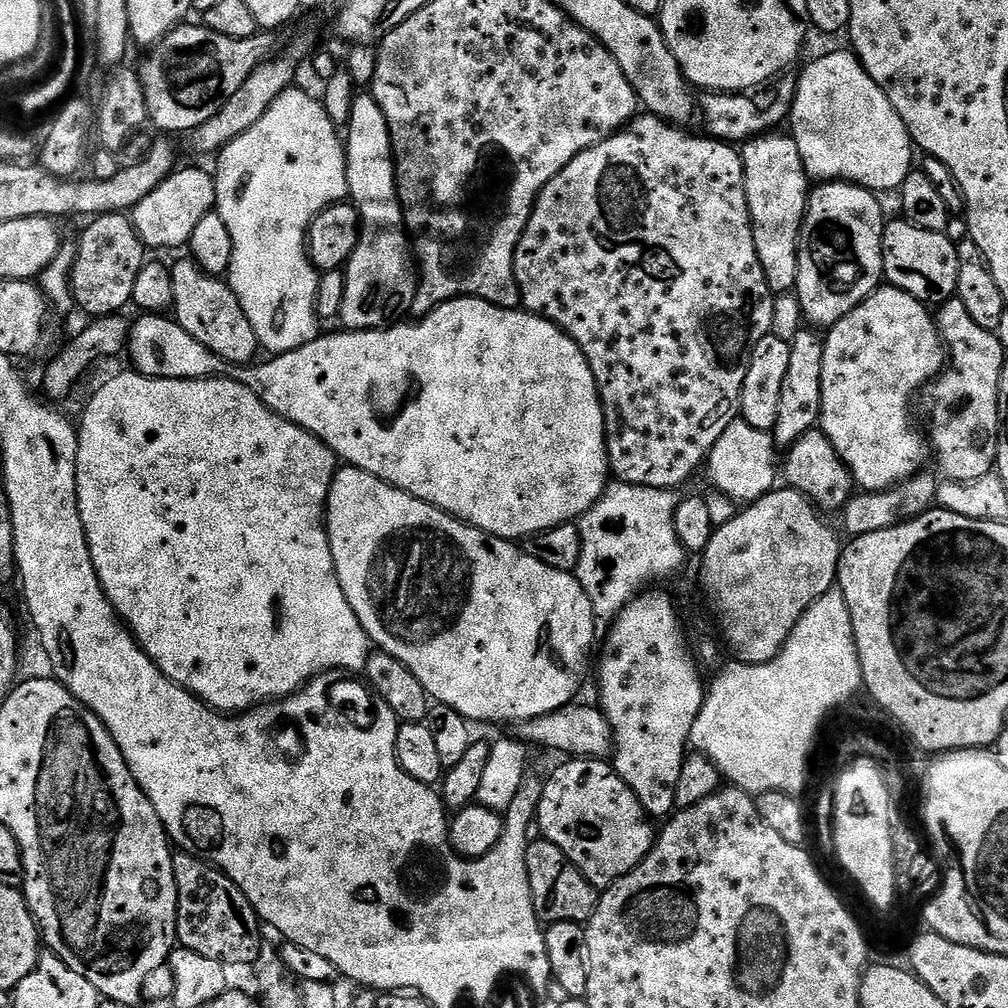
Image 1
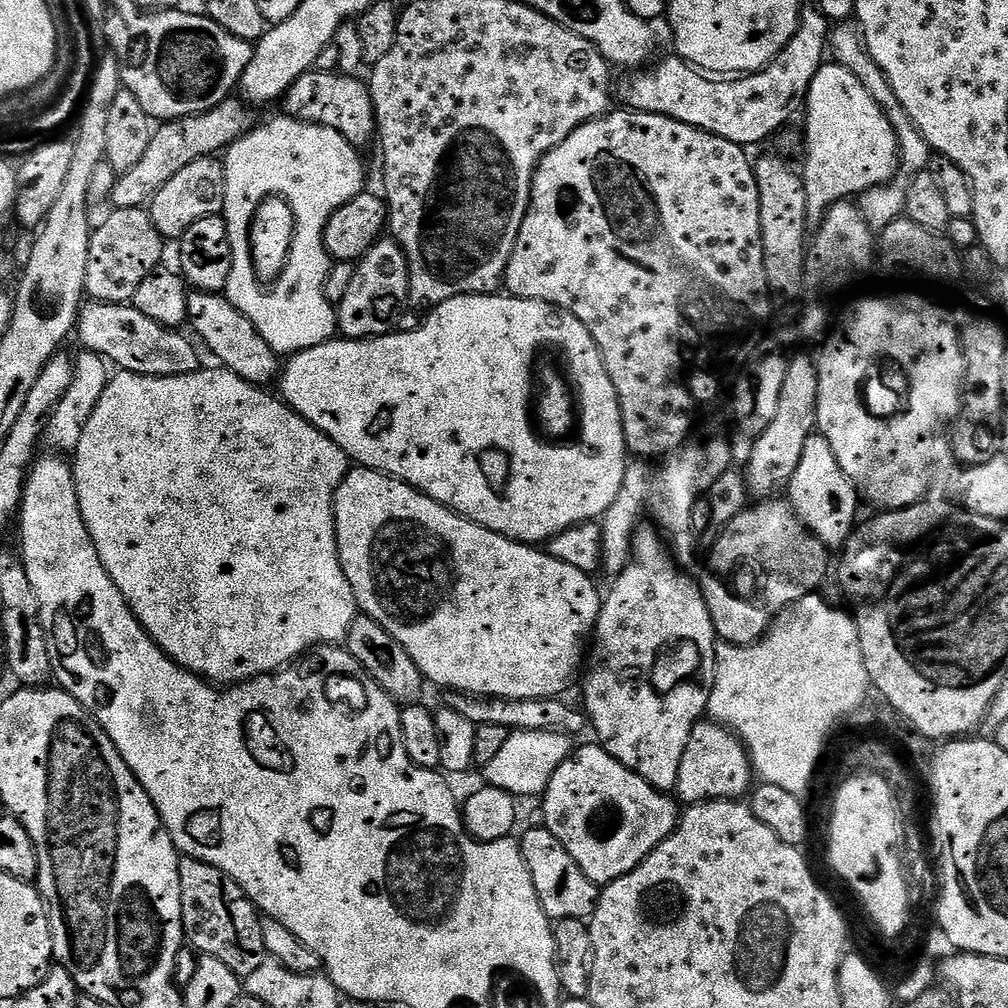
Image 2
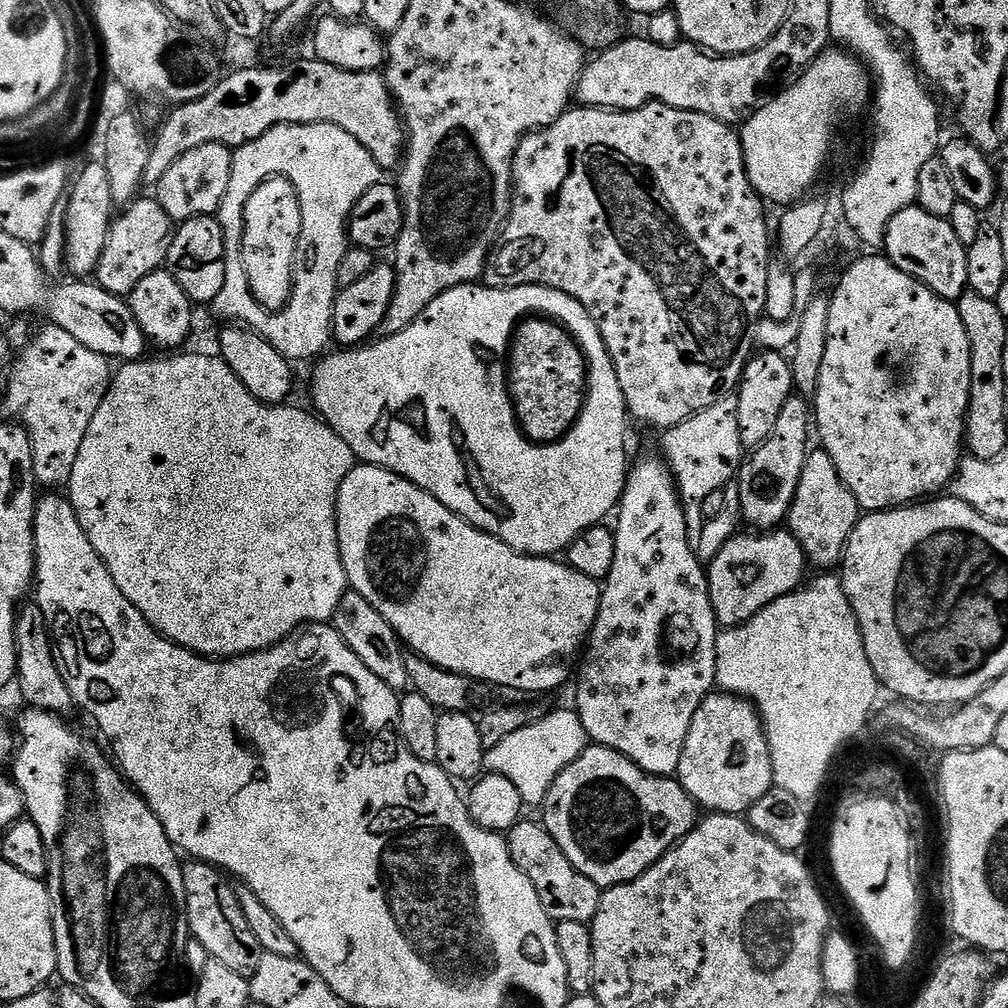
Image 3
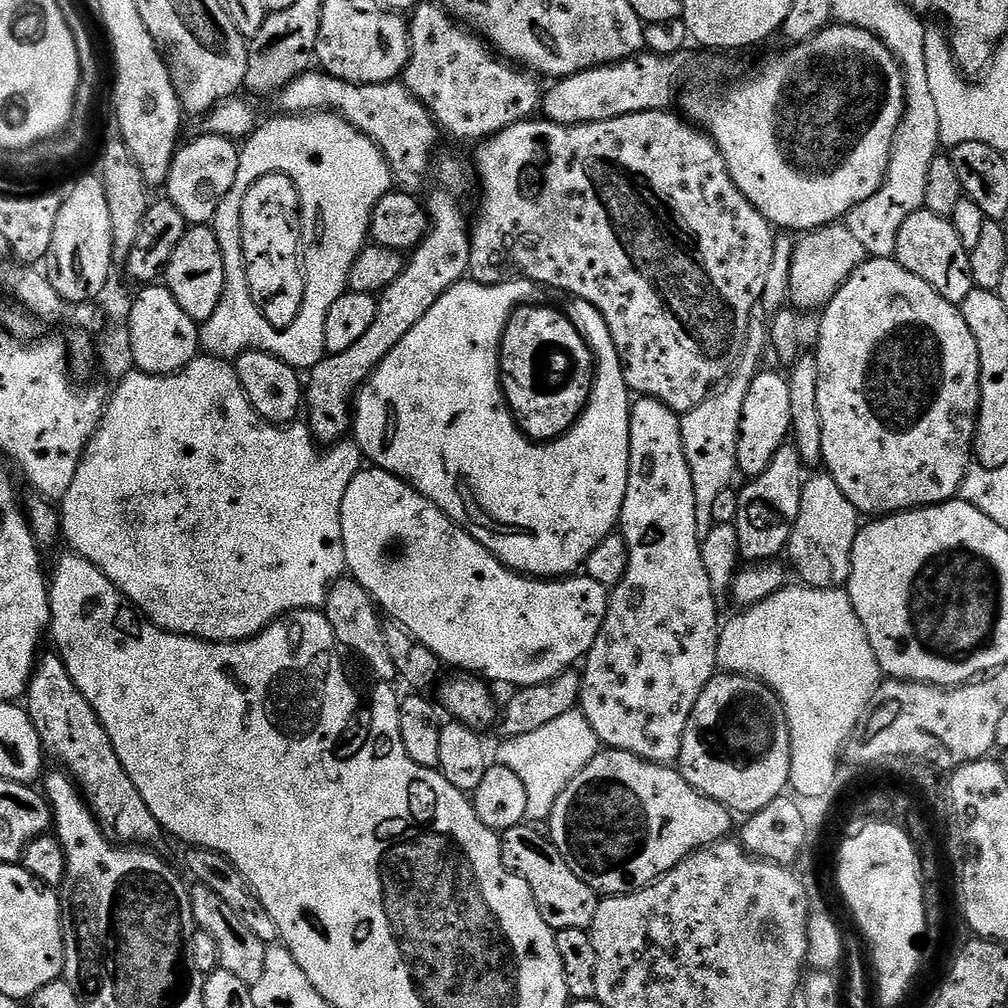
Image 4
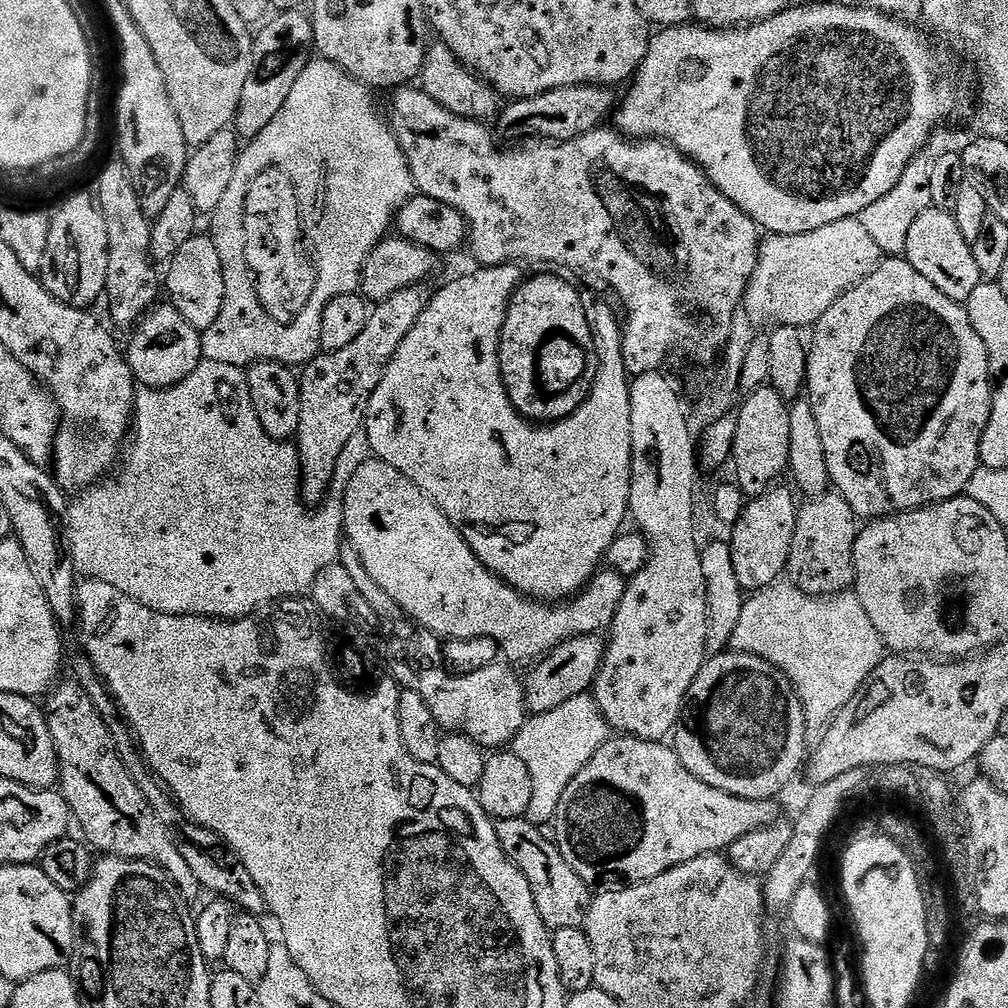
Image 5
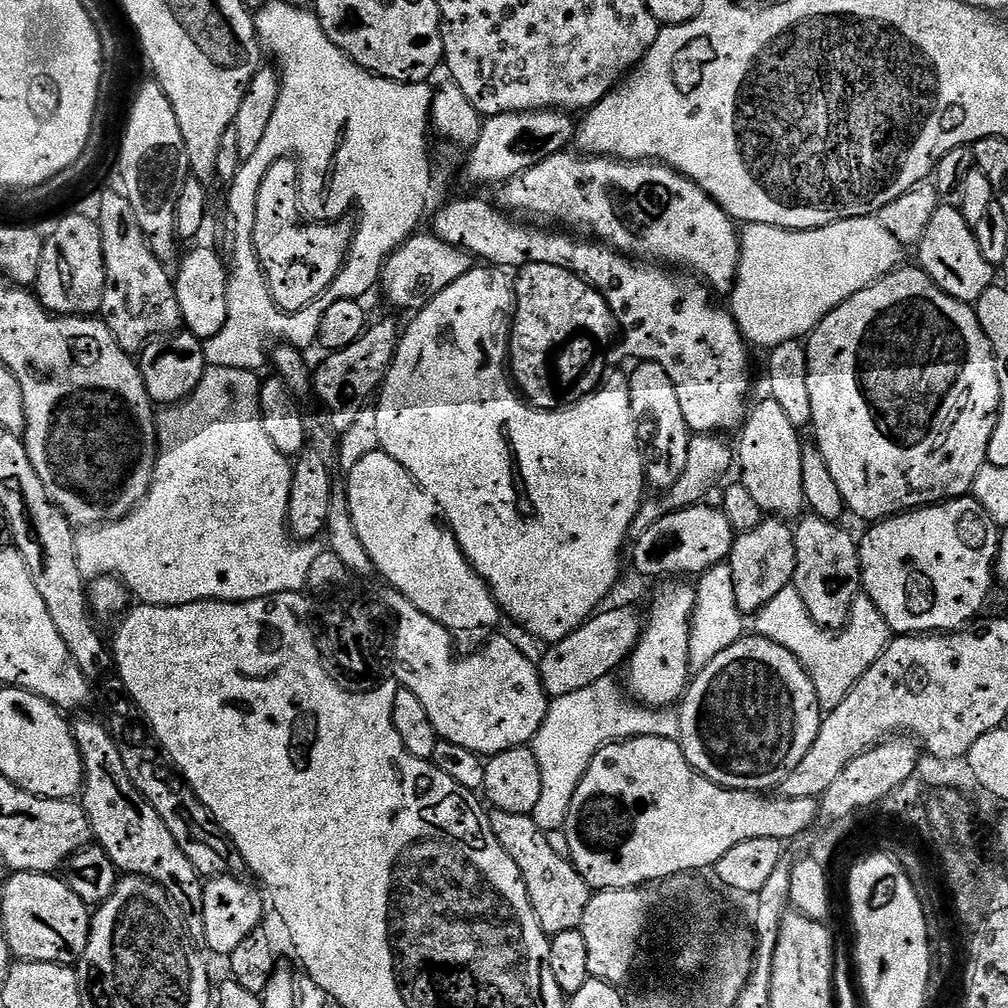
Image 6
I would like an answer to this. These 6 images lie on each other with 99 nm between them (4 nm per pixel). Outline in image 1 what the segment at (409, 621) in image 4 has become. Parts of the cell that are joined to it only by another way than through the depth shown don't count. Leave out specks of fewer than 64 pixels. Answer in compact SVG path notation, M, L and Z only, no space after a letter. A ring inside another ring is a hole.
M351 466L337 467L336 476L328 491L326 505L326 523L328 525L328 541L330 554L334 554L334 570L338 574L338 582L358 618L364 627L364 633L369 641L379 651L389 652L418 682L422 682L425 692L437 704L445 704L458 714L462 714L469 722L485 720L488 724L502 724L504 722L519 722L558 710L562 706L573 703L576 691L580 688L581 680L585 679L584 663L588 660L588 651L596 640L598 625L594 618L594 610L590 606L590 598L586 598L586 590L578 582L572 572L563 572L552 564L542 562L537 556L524 551L513 541L503 540L500 536L492 536L457 516L451 516L441 508L422 502L414 498L409 492L379 480L361 468Z

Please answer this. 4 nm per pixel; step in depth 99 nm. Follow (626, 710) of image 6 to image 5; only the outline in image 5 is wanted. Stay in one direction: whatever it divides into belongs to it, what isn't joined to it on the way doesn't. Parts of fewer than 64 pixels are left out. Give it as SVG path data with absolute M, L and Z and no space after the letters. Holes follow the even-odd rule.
M588 694L570 698L570 702L562 702L562 706L541 716L529 715L524 721L522 730L518 730L518 734L512 739L510 750L518 758L522 758L522 762L526 762L526 770L530 770L534 794L530 794L526 819L531 824L545 826L544 824L551 825L555 821L556 811L562 802L562 794L566 794L566 786L570 786L572 779L587 766L590 758L594 758L594 754L598 754L598 750L608 739L610 729L606 718L598 710L595 699Z

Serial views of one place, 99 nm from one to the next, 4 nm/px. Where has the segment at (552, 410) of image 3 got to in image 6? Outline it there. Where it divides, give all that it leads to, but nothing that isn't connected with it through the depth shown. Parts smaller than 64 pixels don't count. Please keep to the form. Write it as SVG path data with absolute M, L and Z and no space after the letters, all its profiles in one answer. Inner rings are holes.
M527 263L517 269L513 291L508 368L521 395L535 408L552 409L575 403L577 398L595 392L608 370L606 354L618 336L616 316L604 296L565 267L546 263Z

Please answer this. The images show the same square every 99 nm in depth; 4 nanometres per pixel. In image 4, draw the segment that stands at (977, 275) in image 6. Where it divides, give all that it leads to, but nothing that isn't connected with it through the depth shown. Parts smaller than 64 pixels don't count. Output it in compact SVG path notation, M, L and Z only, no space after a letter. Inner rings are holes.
M927 210L910 214L906 222L902 222L902 230L898 230L896 254L894 259L910 274L918 274L922 282L926 282L946 302L957 306L964 301L966 294L970 294L974 287L970 274L970 248L960 237L958 229L952 225L953 221L947 216L939 216Z

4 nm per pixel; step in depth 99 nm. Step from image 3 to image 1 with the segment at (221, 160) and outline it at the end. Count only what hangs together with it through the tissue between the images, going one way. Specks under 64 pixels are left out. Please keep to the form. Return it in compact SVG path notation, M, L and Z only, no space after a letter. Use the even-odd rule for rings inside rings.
M177 167L158 186L158 190L150 190L138 206L130 210L132 225L140 235L145 249L152 248L181 248L188 243L190 234L198 227L198 222L206 218L208 212L216 207L216 181L213 173L204 168Z

